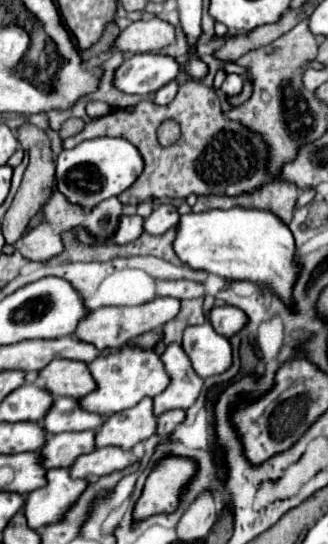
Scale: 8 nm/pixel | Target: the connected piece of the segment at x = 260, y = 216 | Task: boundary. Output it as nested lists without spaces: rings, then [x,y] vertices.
[[[212,209],[204,213],[188,213],[180,217],[178,233],[174,241],[176,255],[188,263],[192,269],[202,269],[220,277],[228,277],[232,281],[252,281],[264,289],[272,289],[276,295],[284,299],[284,303],[290,303],[292,285],[298,277],[298,265],[294,259],[294,237],[288,231],[288,227],[276,219],[270,211],[258,211],[258,209]]]

